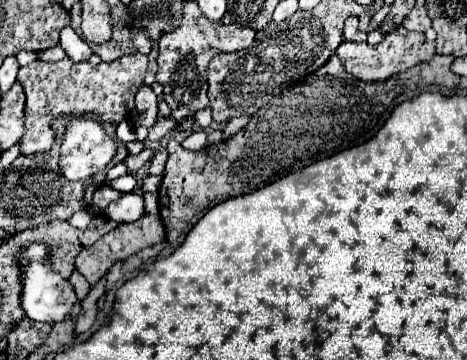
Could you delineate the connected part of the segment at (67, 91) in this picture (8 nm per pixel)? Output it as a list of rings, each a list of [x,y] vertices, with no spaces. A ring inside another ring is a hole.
[[[124,55],[110,63],[74,63],[64,57],[58,63],[44,63],[40,59],[20,67],[18,81],[24,87],[26,96],[25,132],[20,139],[22,153],[50,151],[54,143],[52,121],[64,113],[94,113],[104,123],[118,125],[134,109],[134,97],[144,83],[148,57],[146,55]]]

